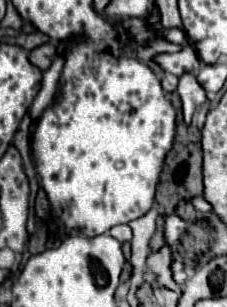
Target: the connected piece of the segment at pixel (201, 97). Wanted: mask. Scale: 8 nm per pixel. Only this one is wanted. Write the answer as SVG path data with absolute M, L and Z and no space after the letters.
M182 74L180 82L178 82L178 96L182 100L182 114L184 120L192 118L194 108L200 106L202 102L206 102L206 92L204 88L200 88L198 80L192 74Z

